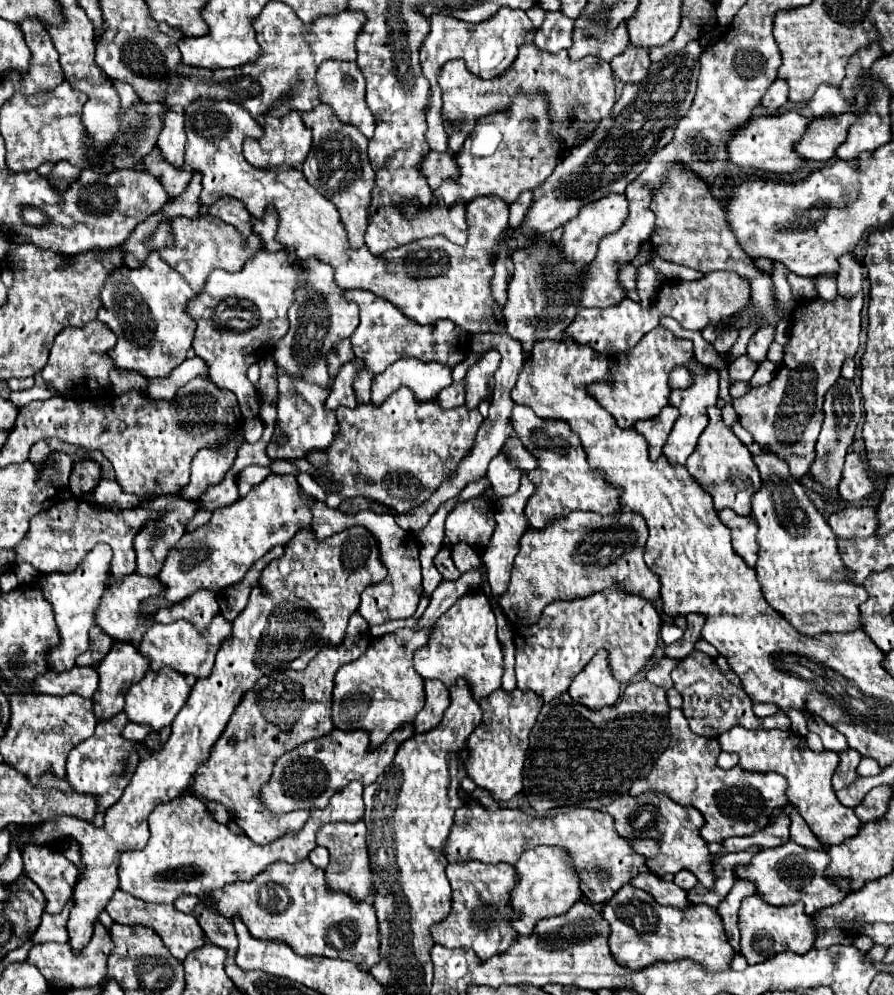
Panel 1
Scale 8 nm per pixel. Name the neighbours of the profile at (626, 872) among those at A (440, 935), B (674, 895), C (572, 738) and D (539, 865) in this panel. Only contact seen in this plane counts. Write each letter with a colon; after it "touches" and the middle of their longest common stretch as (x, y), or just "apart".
A: touches (482, 862)
B: touches (635, 876)
C: touches (573, 805)
D: touches (565, 850)

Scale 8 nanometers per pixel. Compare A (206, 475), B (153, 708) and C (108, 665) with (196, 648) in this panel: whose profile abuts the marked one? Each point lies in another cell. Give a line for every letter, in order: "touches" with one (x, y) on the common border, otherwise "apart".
A: apart
B: touches (170, 669)
C: touches (144, 655)

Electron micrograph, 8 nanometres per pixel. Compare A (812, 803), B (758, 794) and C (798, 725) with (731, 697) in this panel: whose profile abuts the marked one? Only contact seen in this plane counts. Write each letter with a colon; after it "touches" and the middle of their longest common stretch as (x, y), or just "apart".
A: touches (753, 730)
B: touches (691, 729)
C: touches (790, 720)

